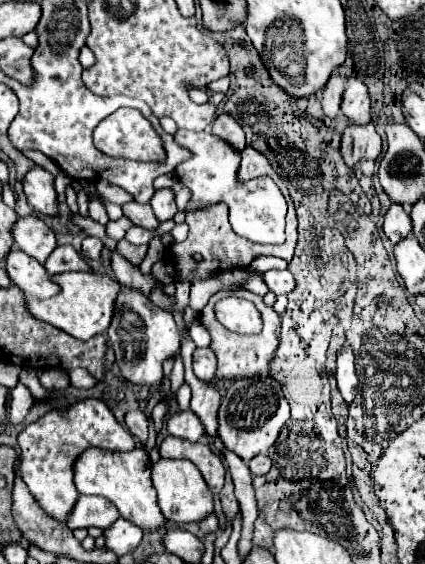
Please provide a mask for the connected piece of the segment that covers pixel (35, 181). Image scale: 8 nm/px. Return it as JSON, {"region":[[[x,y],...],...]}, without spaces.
{"region":[[[34,167],[24,177],[24,193],[34,211],[56,217],[58,215],[58,193],[54,189],[54,177],[42,167]]]}

